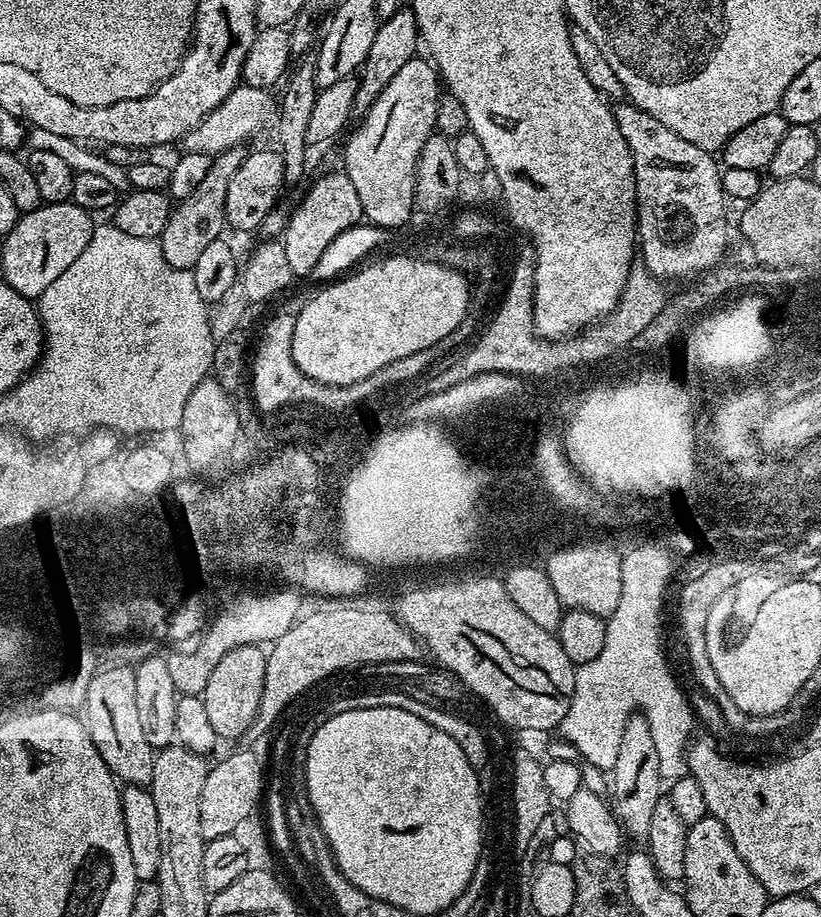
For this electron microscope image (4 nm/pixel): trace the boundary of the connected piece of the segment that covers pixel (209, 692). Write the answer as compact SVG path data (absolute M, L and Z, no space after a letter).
M255 644L242 645L225 654L210 674L202 699L210 726L214 726L217 737L240 736L247 733L255 718L262 697L263 674L266 673L267 655L263 647Z

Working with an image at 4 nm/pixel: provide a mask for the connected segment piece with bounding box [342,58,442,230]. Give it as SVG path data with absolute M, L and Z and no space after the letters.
M413 58L410 62L406 62L406 66L402 66L402 70L398 70L398 74L394 74L394 78L390 78L390 86L386 86L386 90L382 90L382 94L378 94L378 98L369 106L368 111L359 117L360 125L356 129L351 129L352 137L344 144L344 164L342 171L350 178L350 182L354 182L354 191L358 194L358 202L362 202L362 210L364 211L364 220L367 223L382 228L393 230L403 229L403 224L407 222L411 216L414 216L414 174L416 173L416 163L418 162L418 154L422 152L422 146L426 142L426 138L433 135L435 124L435 111L438 108L439 98L442 93L442 81L433 65L427 59Z

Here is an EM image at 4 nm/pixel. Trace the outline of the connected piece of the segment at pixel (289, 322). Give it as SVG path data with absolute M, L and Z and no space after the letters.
M290 311L270 316L263 321L254 340L254 351L250 356L250 384L252 380L252 396L256 399L255 407L262 412L288 400L320 400L324 392L320 392L320 388L312 388L312 379L302 374L302 370L298 370L292 357L295 315Z

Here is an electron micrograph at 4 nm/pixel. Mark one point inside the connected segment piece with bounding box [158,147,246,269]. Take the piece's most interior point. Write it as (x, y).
(194, 222)

